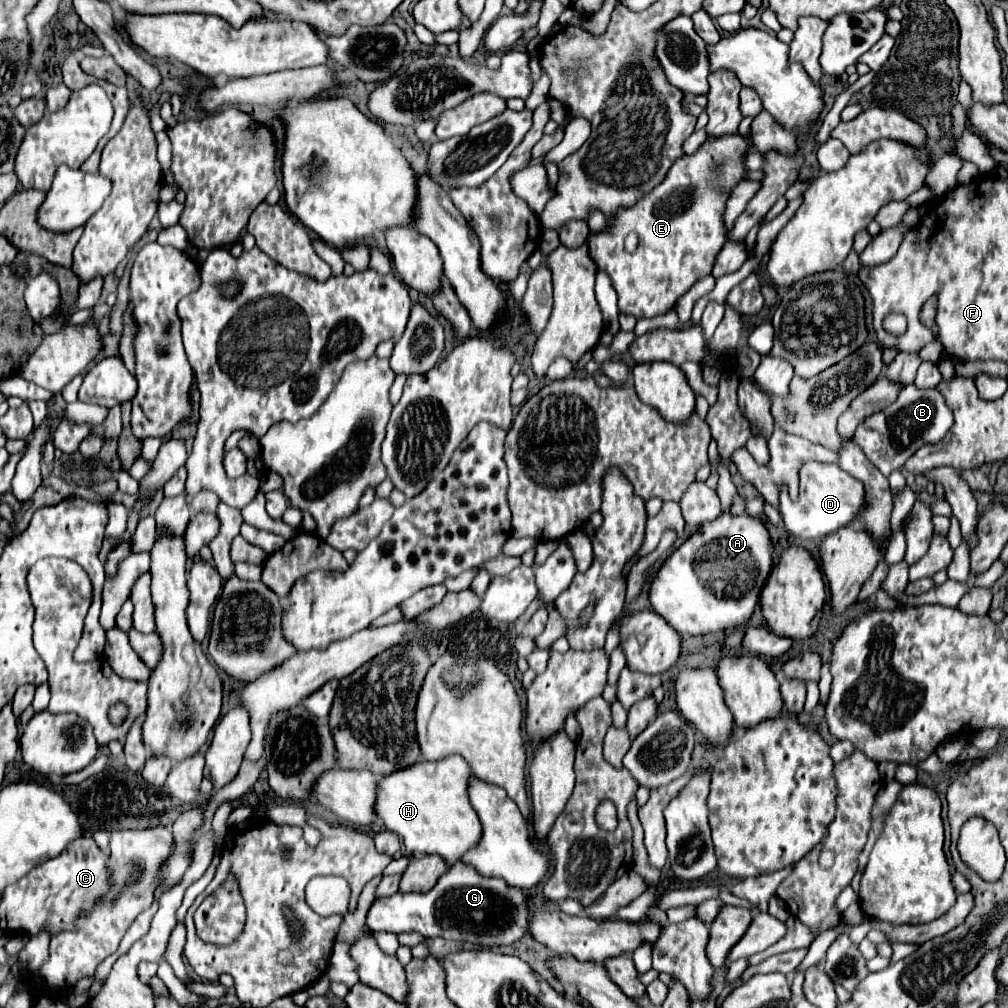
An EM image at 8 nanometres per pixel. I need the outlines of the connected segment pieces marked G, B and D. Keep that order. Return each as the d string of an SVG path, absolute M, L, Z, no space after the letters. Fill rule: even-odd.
M456 863L450 867L446 875L434 885L428 893L394 893L390 897L378 897L368 909L366 927L372 933L388 931L388 933L402 933L402 931L418 931L424 937L444 937L452 941L470 941L478 945L508 945L522 935L526 935L526 901L518 887L506 885L502 879L482 877L472 867L464 863Z
M910 385L900 391L898 399L890 407L866 417L858 425L852 439L858 447L862 447L866 457L882 471L882 475L888 477L892 471L898 471L904 467L906 459L918 447L924 445L924 439L940 441L950 427L952 427L952 415L942 395L938 395L936 389L918 391L914 385Z
M808 461L800 467L798 501L790 499L786 485L780 485L778 495L778 511L784 529L798 539L818 539L838 531L840 527L852 523L860 515L862 503L864 503L864 487L858 479L842 471L838 463L818 463L818 461Z

